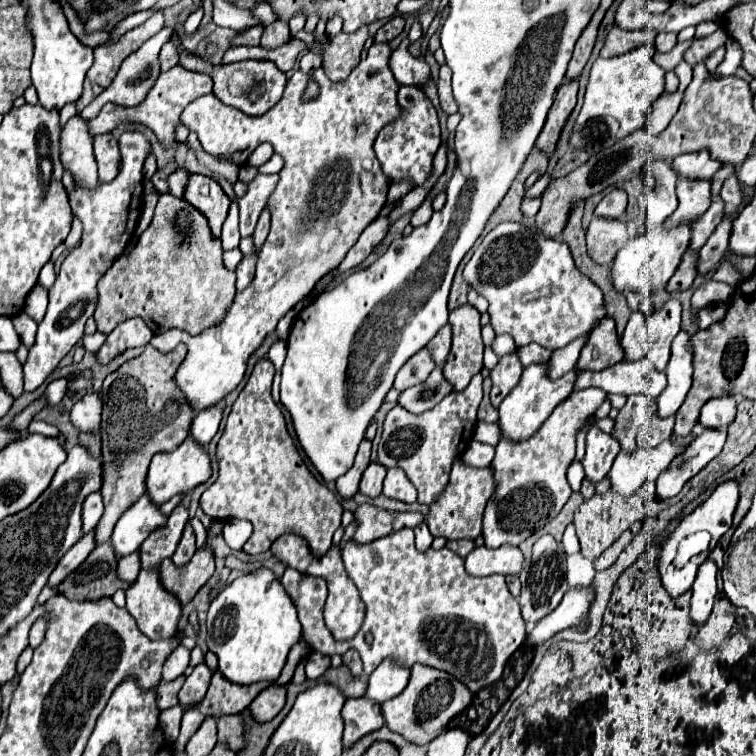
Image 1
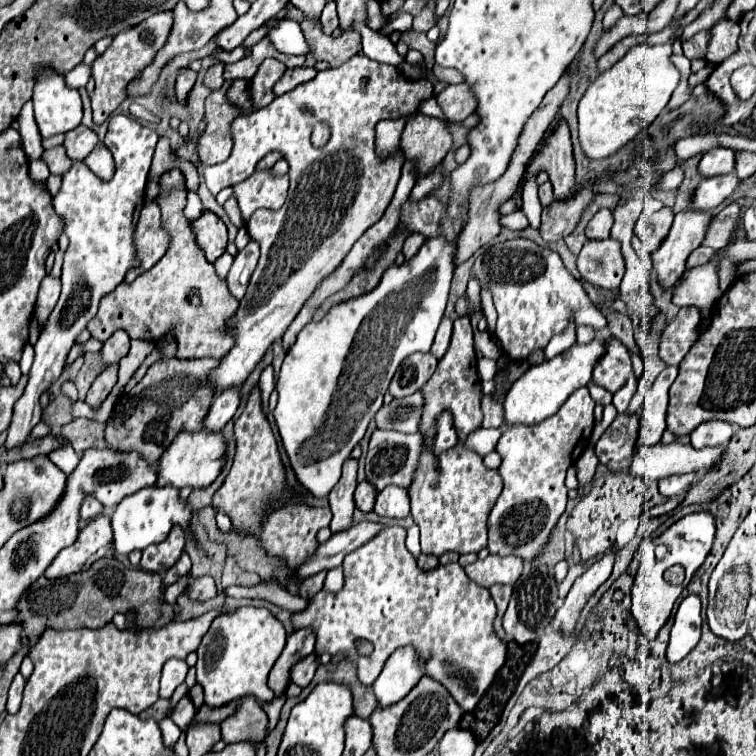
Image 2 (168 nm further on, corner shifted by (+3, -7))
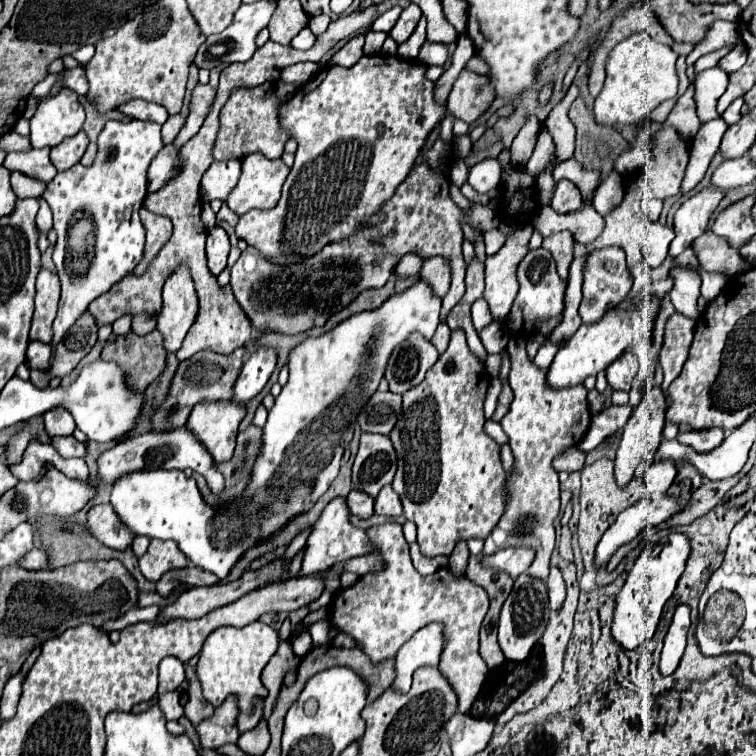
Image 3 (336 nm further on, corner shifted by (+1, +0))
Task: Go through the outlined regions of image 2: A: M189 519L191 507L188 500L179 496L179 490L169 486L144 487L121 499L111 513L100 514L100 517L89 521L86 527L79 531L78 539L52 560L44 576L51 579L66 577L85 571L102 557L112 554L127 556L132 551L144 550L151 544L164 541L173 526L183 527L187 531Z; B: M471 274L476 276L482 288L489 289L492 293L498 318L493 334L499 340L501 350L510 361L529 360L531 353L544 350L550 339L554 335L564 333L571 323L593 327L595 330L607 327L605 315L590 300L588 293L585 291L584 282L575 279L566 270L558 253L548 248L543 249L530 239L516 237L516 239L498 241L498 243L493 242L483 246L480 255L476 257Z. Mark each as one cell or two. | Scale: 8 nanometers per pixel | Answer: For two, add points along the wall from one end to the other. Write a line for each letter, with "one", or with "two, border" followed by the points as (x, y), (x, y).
A: two, border (110, 513), (112, 533), (112, 553)
B: one

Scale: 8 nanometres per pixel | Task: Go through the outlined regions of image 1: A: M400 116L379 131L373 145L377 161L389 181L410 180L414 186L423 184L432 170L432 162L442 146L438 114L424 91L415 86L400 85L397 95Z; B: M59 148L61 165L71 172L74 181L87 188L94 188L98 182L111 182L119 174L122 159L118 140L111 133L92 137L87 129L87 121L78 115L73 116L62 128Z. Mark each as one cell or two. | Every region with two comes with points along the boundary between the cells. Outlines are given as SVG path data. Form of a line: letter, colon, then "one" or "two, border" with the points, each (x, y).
A: one
B: two, border (94, 137), (92, 140), (92, 152), (96, 162), (97, 179), (99, 181)

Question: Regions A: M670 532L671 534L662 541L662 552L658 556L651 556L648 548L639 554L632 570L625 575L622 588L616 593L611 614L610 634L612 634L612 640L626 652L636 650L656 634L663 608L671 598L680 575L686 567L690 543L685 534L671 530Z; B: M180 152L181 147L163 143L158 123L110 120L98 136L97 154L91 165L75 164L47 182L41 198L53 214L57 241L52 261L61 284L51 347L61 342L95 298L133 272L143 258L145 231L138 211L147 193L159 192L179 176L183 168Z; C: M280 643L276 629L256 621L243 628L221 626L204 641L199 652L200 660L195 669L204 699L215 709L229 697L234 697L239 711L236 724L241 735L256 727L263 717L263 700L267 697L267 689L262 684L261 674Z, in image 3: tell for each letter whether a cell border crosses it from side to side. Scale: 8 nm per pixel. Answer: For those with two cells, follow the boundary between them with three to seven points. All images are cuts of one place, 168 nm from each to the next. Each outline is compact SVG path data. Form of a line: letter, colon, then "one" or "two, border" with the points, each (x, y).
A: one
B: two, border (165, 144), (150, 160), (145, 170), (147, 192)
C: one

